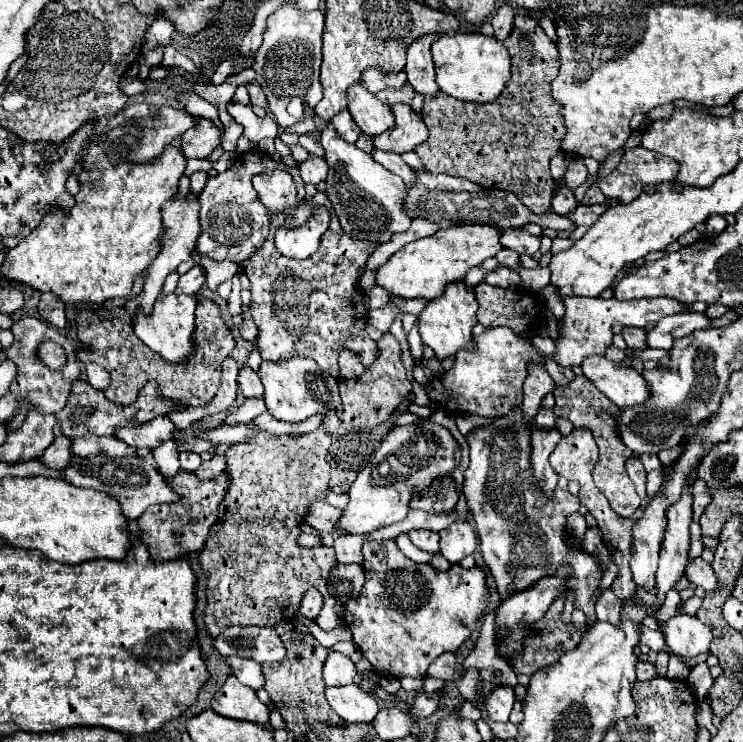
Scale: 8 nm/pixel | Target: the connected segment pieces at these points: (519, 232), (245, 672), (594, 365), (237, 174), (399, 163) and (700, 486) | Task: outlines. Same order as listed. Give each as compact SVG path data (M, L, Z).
M502 229L500 233L500 243L516 253L534 255L540 249L540 237L534 237L524 229Z
M224 657L224 659L230 663L232 673L238 677L240 683L248 685L254 691L264 687L264 675L262 675L262 669L256 661L242 659L242 657Z
M588 357L580 367L588 381L592 381L592 385L596 385L596 389L600 389L618 407L644 403L648 399L648 385L640 373L620 361Z
M248 151L234 159L232 167L216 177L208 177L204 191L198 195L200 201L200 235L196 247L202 255L214 261L234 261L242 263L248 259L268 237L270 213L258 201L252 187L252 177L264 169L274 169L274 161L266 159L262 151Z
M372 149L372 157L376 163L380 163L382 167L386 167L388 171L392 171L394 175L400 175L404 179L406 185L412 185L416 181L416 175L412 173L412 169L400 159L400 155L396 153L384 153L382 149Z
M696 479L694 485L692 485L692 519L698 521L704 507L710 503L710 497L712 497L712 491L704 485L702 479Z

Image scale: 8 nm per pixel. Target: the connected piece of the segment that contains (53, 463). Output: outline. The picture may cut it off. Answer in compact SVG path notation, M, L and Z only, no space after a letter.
M60 435L52 441L52 445L40 455L40 461L48 467L54 467L54 469L64 469L68 465L72 457L72 451L70 451L70 439Z

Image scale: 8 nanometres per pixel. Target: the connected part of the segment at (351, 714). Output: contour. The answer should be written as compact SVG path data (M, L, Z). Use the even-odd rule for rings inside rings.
M356 683L326 689L324 695L332 711L348 723L370 723L378 713L376 699L370 693L362 691Z

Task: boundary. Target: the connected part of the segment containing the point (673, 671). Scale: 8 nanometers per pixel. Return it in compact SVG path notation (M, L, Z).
M670 653L670 663L668 663L666 677L670 677L670 679L686 679L688 673L690 673L690 665L686 665L684 661L680 661L678 657L674 657Z

